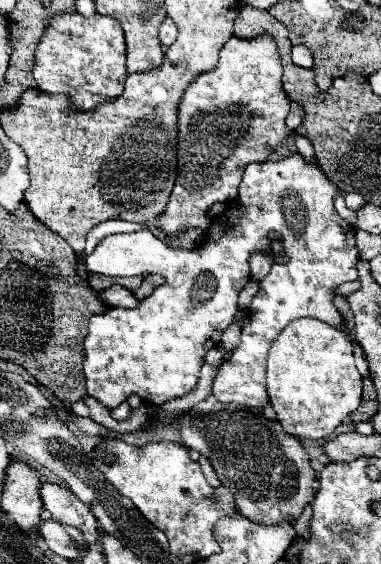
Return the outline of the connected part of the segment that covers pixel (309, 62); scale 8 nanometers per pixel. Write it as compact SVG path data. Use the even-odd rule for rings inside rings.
M292 47L292 61L295 65L310 69L313 67L314 59L308 47Z

